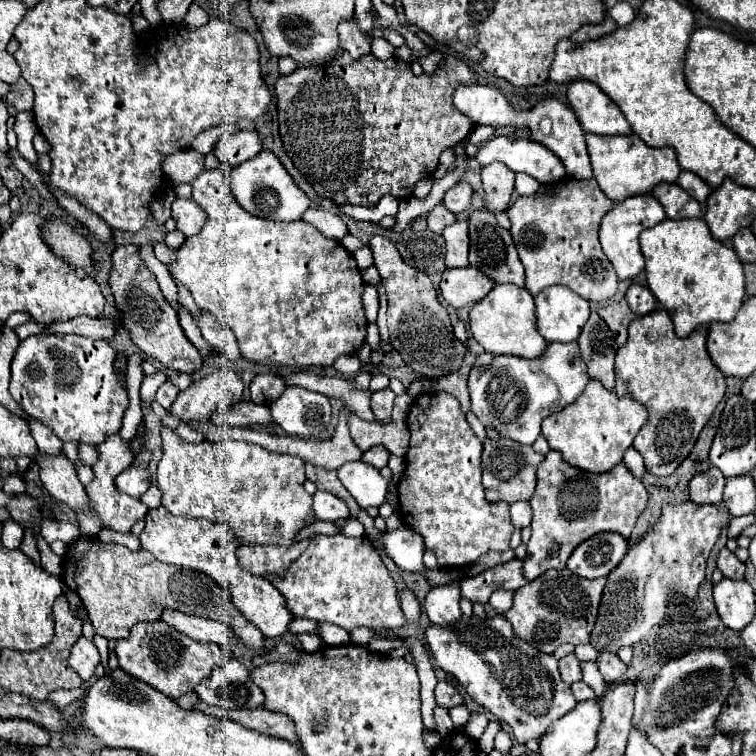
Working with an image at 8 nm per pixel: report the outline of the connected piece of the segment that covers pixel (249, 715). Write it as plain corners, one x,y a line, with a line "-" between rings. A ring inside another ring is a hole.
203,701
197,703
197,711
205,713
205,715
211,715
211,717
237,721
247,729
253,729
253,731
263,733
263,735
285,739
285,741
289,741
289,743
293,743
293,745
297,745
301,749
295,723
285,713
275,713
275,711
267,711
267,709
253,709
253,711
235,709
235,711
231,711
231,709
211,707
211,705
203,703

